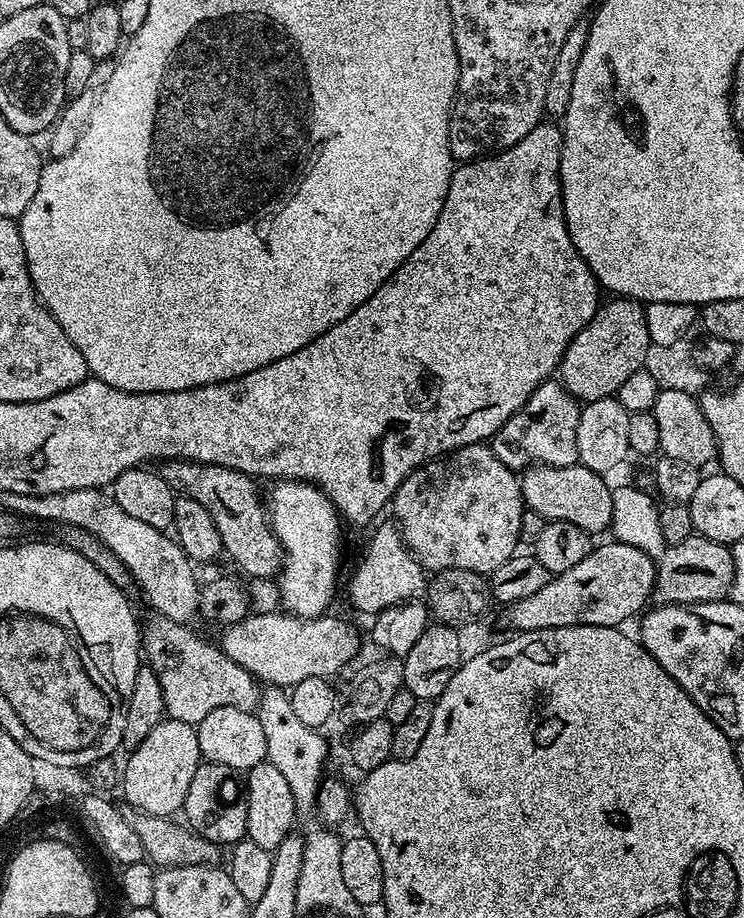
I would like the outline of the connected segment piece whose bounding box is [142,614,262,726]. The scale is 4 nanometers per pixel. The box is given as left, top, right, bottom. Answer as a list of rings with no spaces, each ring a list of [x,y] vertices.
[[[156,614],[142,624],[142,656],[161,686],[167,719],[186,722],[193,726],[202,722],[210,710],[218,706],[234,706],[256,712],[261,685],[238,662],[224,653],[223,648],[203,640],[186,624]]]

